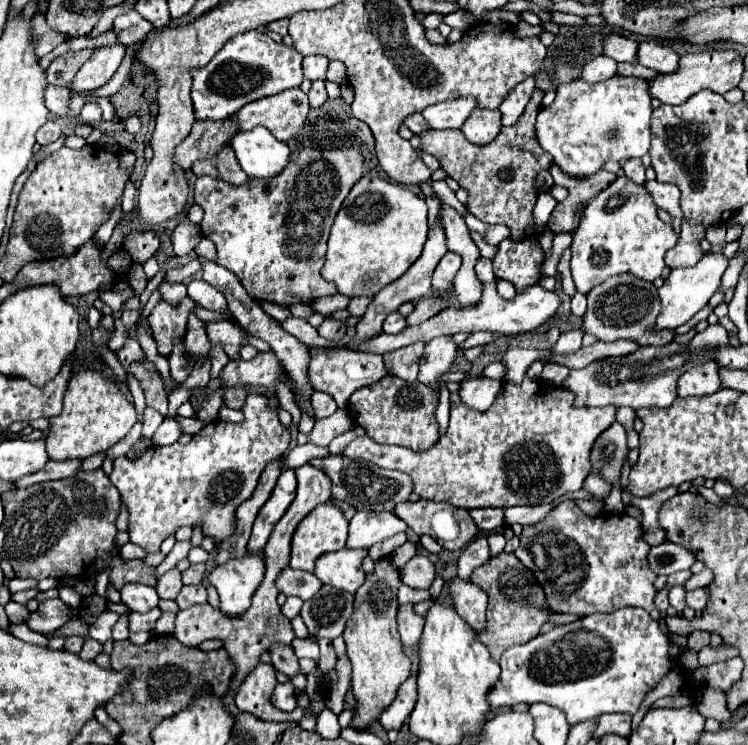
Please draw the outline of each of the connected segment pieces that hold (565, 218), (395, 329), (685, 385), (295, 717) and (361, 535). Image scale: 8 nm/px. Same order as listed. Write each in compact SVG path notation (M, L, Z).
M554 165L550 167L550 173L554 177L554 183L560 183L570 191L568 197L562 203L558 203L556 209L552 211L550 229L554 233L576 231L576 227L582 219L582 213L584 213L586 205L590 203L590 199L596 197L600 191L604 191L616 179L614 173L600 171L598 175L594 175L594 179L578 179L578 183L570 183L570 179L562 179L562 173Z
M390 313L390 315L384 319L382 331L386 331L386 333L400 333L404 327L406 327L406 319L404 319L400 313Z
M716 363L692 367L678 379L678 397L704 397L720 389Z
M260 663L242 683L238 695L236 695L236 705L240 711L248 711L256 715L262 721L274 722L298 722L306 714L301 707L297 707L292 712L280 711L276 709L270 698L277 685L276 671L270 663Z
M358 511L350 521L348 547L370 549L374 543L384 541L402 531L402 521L394 513Z

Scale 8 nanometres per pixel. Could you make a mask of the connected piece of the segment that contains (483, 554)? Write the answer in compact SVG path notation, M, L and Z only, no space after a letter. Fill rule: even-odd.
M478 535L466 549L464 553L460 555L458 559L458 575L462 575L462 579L468 581L470 573L480 567L482 563L486 563L490 559L490 553L488 553L488 541L484 535Z

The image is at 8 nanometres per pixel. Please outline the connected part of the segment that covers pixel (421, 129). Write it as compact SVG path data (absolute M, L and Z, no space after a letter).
M418 113L418 115L410 115L410 117L406 117L406 121L404 121L404 125L412 131L412 133L426 133L426 131L430 131L430 125L426 123L426 119Z

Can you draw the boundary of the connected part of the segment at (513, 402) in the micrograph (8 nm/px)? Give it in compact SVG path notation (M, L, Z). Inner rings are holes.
M524 377L522 385L506 383L488 411L480 413L466 405L454 407L450 411L448 433L426 451L414 453L398 445L378 445L368 435L360 435L346 447L344 455L350 459L364 459L376 463L382 469L404 471L412 477L414 493L418 493L422 499L446 501L462 509L506 509L514 505L552 503L558 497L578 491L582 487L584 479L588 477L586 471L590 471L590 447L594 445L594 439L606 427L610 427L616 413L616 407L574 407L572 399L574 395L570 395L568 391L562 391L558 387L546 389L544 385L536 381L530 383L530 379Z

